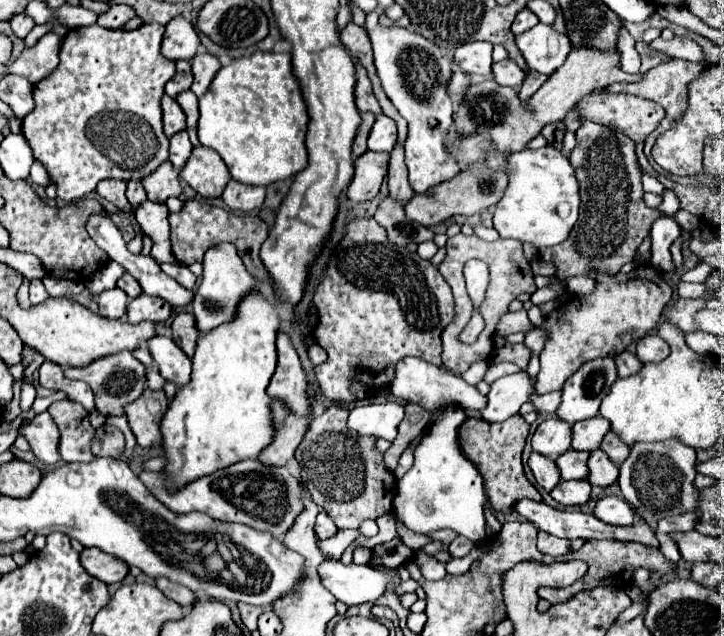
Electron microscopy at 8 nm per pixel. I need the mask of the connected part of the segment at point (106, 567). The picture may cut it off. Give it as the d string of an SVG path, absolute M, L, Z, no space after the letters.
M95 547L81 551L81 563L91 577L95 577L103 583L119 583L129 573L127 563L123 563L121 559L115 559L113 555L107 555L105 551L99 551Z

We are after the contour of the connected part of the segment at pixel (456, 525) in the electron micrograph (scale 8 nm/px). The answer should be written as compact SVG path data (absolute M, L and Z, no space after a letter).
M439 407L431 413L429 425L415 447L413 467L397 481L397 497L393 509L399 521L415 533L431 533L431 529L451 529L475 543L481 543L485 535L483 505L487 493L479 469L465 457L459 445L459 427L465 421L461 407Z

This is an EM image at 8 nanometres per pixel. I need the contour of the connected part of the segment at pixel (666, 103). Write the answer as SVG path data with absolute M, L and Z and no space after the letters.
M669 59L653 69L649 69L641 81L637 83L613 83L609 87L611 93L631 93L631 95L639 95L639 97L645 97L645 99L653 99L657 101L659 105L663 107L666 113L666 124L659 124L658 135L669 130L673 123L680 119L687 109L687 95L689 95L689 83L693 79L697 79L705 69L705 63L691 63L691 61L685 61L685 59Z

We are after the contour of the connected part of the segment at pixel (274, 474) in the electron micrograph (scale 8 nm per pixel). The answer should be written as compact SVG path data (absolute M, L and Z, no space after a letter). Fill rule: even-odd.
M257 459L239 461L213 475L201 477L175 493L167 491L163 473L143 471L139 475L139 479L145 483L145 487L149 487L151 493L155 493L155 497L161 503L167 503L167 507L175 513L201 511L219 521L241 523L241 525L247 525L257 531L267 531L275 537L283 537L285 531L289 531L293 527L299 511L303 511L301 481L295 475L291 475L287 467L263 465ZM243 481L245 481L245 491L243 491ZM243 495L245 495L245 501L243 501Z

